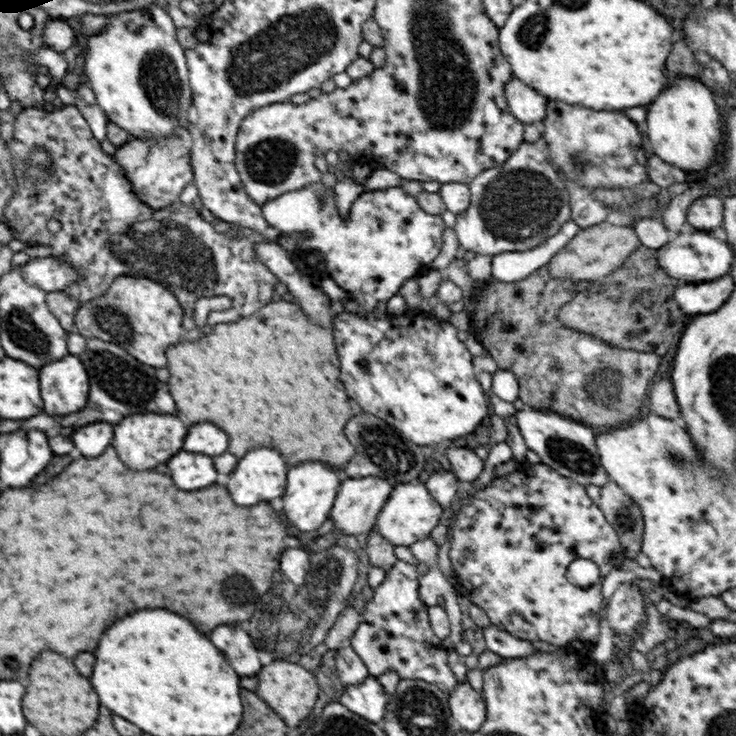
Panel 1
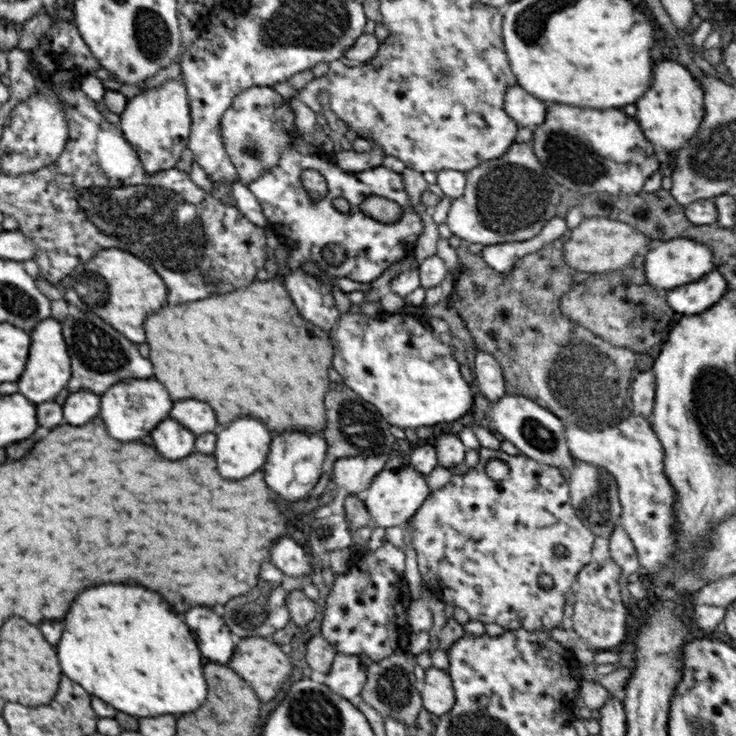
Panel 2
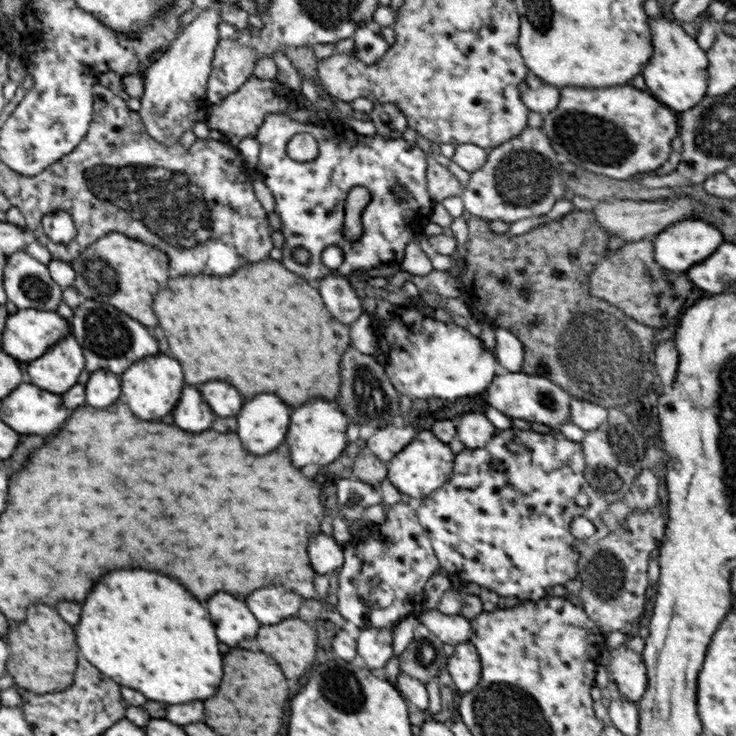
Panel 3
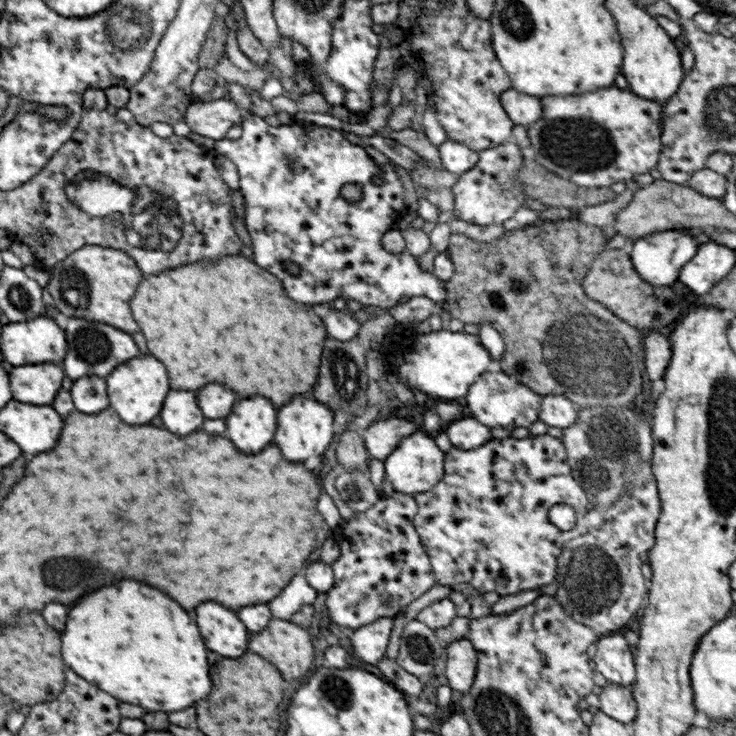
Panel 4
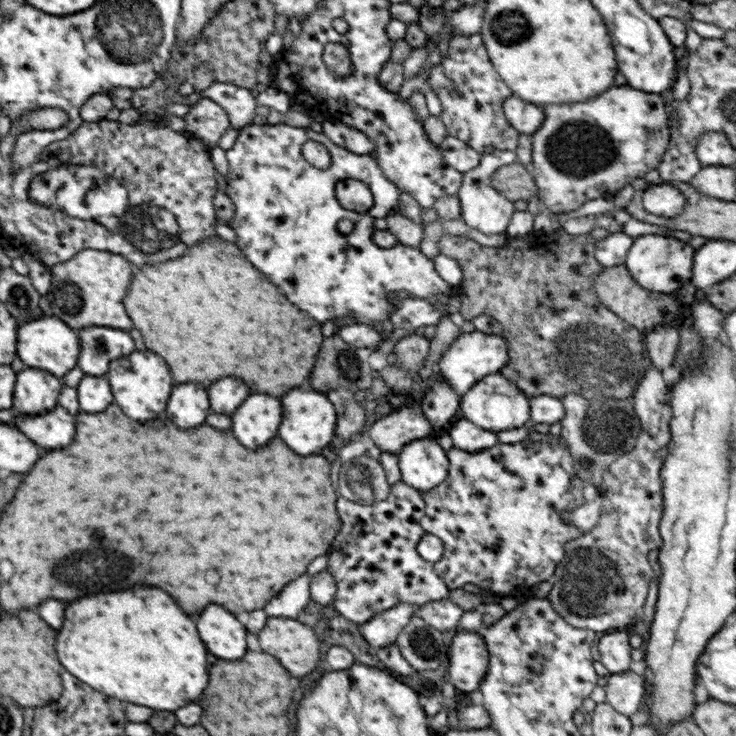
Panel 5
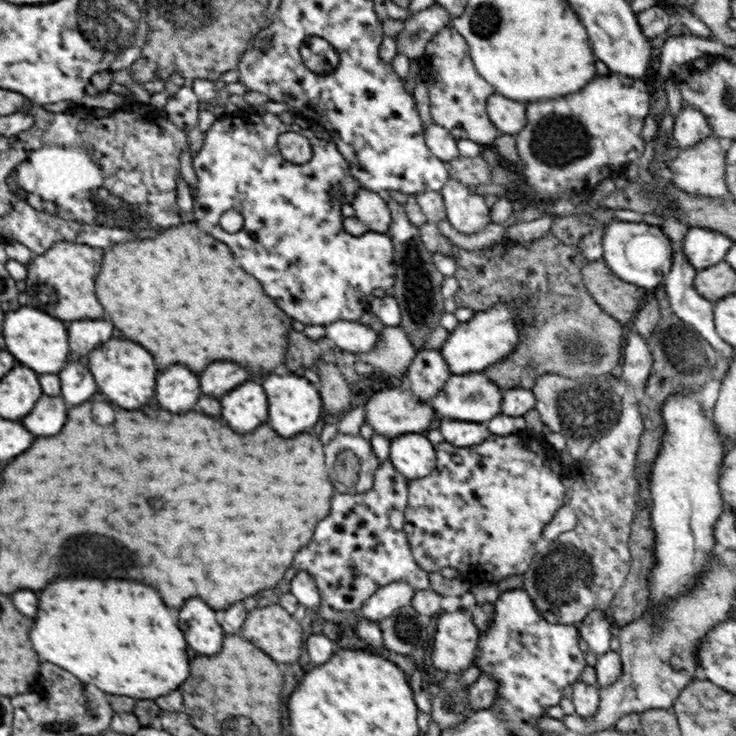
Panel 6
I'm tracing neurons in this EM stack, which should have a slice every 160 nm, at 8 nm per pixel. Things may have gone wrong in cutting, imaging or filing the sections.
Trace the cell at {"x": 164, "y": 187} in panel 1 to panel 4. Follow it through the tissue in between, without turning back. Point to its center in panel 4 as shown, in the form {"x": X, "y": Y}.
{"x": 163, "y": 96}

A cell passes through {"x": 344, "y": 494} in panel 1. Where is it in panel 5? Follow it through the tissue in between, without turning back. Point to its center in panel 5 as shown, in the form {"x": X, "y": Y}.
{"x": 393, "y": 433}

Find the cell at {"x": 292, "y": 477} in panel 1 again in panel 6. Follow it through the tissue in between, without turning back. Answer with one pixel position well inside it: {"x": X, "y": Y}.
{"x": 296, "y": 405}

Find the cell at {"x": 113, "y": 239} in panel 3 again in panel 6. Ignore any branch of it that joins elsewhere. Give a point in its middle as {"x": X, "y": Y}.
{"x": 61, "y": 283}

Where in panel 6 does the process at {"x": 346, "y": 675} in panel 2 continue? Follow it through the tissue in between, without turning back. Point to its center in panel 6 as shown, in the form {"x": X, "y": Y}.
{"x": 388, "y": 599}

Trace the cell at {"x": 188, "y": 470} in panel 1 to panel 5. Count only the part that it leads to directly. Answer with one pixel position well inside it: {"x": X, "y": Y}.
{"x": 189, "y": 406}

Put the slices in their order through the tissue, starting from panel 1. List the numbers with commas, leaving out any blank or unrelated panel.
1, 2, 3, 4, 5, 6

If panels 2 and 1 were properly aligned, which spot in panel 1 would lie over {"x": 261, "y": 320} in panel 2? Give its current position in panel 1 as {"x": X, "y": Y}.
{"x": 277, "y": 341}

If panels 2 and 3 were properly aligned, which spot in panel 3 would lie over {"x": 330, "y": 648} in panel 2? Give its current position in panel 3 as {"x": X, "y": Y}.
{"x": 350, "y": 627}

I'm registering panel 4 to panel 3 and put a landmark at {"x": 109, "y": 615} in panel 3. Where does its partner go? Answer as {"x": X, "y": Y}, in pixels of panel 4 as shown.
{"x": 97, "y": 623}

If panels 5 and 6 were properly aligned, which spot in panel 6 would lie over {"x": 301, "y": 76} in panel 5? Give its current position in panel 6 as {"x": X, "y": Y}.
{"x": 281, "y": 66}

